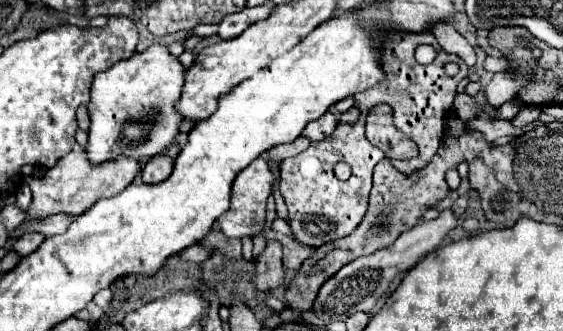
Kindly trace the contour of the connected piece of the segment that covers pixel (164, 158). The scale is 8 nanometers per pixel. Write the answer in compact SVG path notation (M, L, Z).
M156 155L144 165L142 181L144 183L160 183L170 177L172 169L174 169L174 159L170 159L168 155Z

